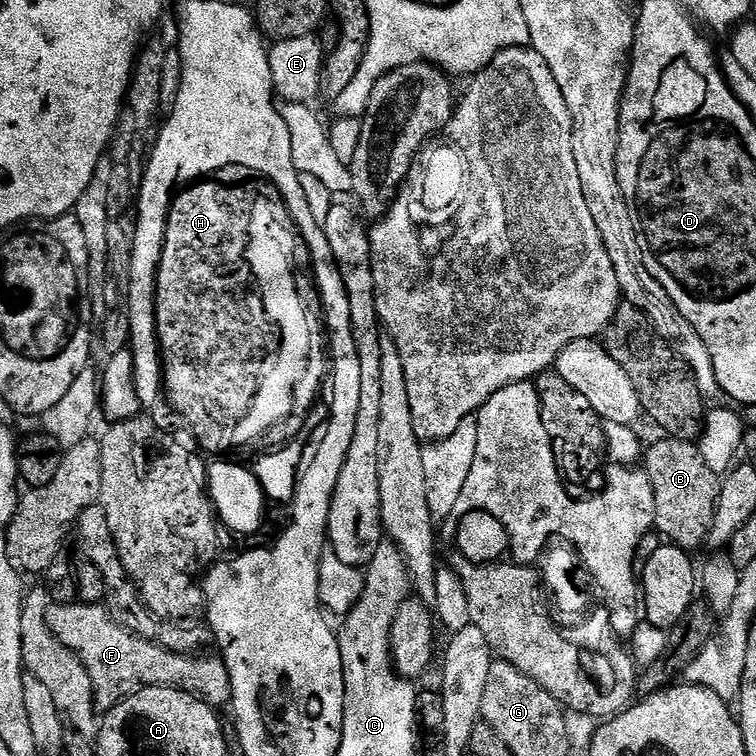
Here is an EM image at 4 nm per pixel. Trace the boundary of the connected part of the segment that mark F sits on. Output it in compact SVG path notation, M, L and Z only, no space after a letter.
M53 603L46 613L46 622L54 638L86 666L96 695L96 707L101 713L108 712L142 688L173 688L217 710L223 709L223 704L225 707L232 699L230 674L219 655L208 657L208 654L171 652L169 648L128 631L107 607L100 604Z

